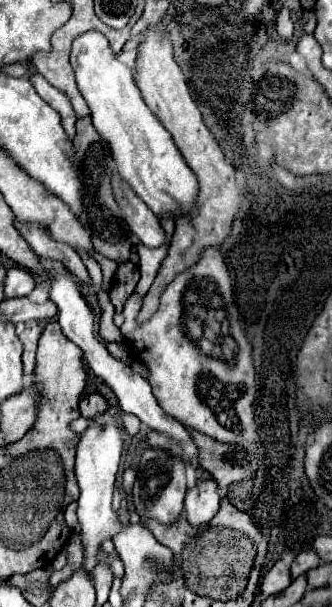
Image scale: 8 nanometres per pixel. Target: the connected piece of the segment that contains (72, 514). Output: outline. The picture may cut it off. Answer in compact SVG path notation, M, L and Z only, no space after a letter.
M74 501L66 507L66 511L64 511L64 519L66 519L66 525L68 525L73 532L80 533L80 523L76 511L77 502Z

